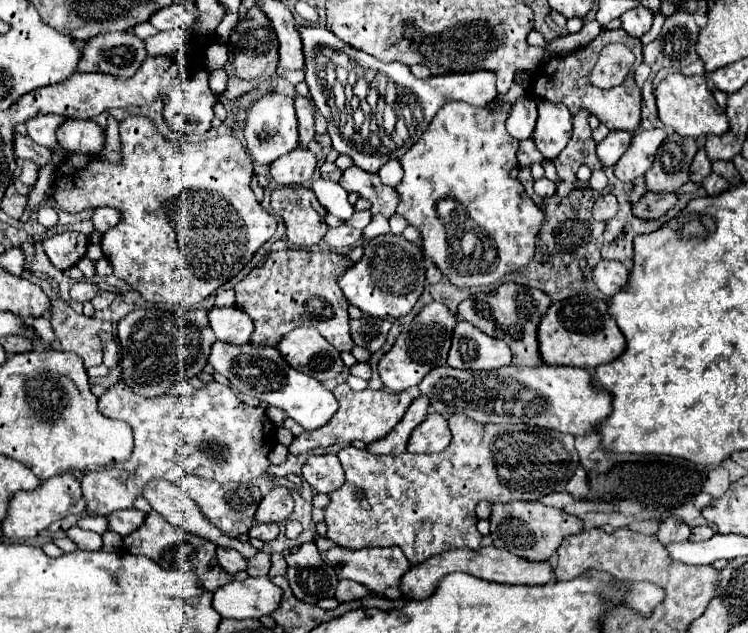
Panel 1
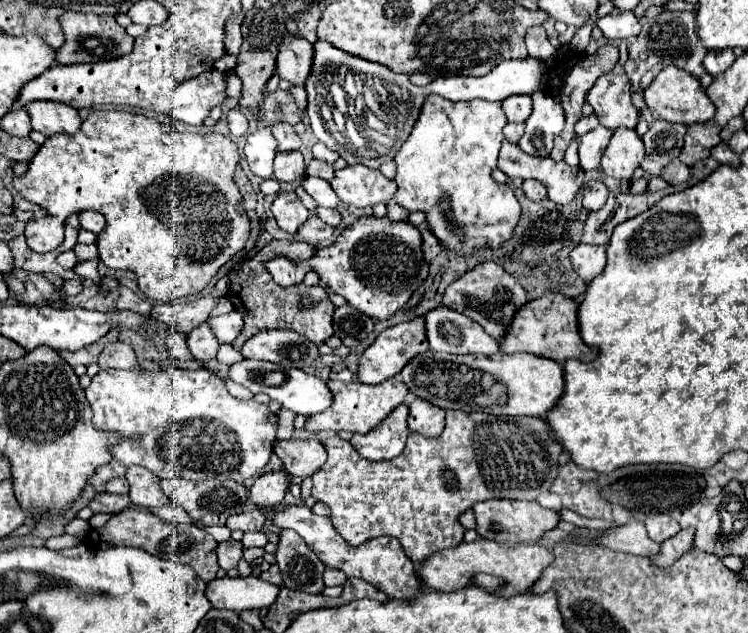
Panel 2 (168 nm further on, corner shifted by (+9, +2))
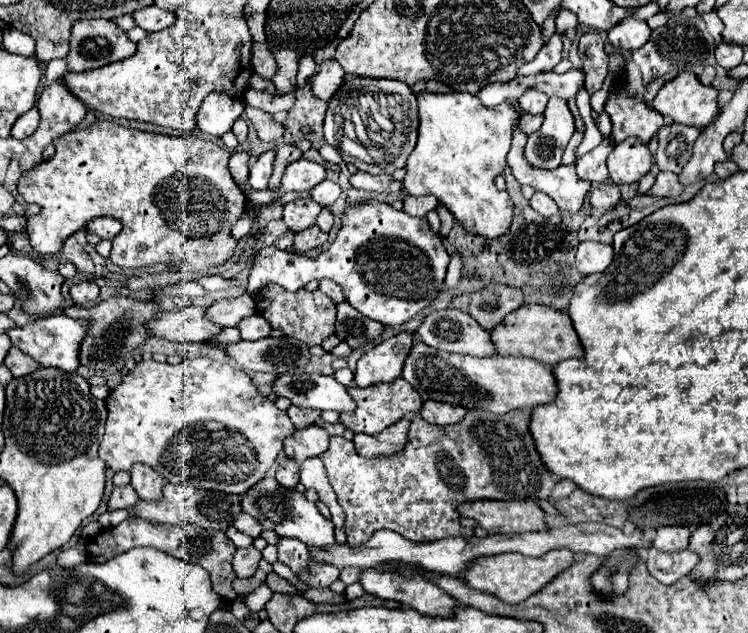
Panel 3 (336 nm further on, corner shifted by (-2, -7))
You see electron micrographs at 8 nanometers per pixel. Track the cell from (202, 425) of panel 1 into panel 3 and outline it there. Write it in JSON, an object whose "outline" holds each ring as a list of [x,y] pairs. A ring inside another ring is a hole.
{"outline":[[[193,358],[179,366],[167,362],[159,364],[155,360],[141,362],[115,390],[111,390],[105,404],[109,416],[99,456],[107,466],[113,470],[129,470],[131,464],[145,462],[157,468],[157,472],[169,482],[229,494],[243,494],[251,484],[257,484],[283,448],[283,438],[295,430],[287,412],[279,410],[273,400],[263,398],[243,370],[211,358]]]}

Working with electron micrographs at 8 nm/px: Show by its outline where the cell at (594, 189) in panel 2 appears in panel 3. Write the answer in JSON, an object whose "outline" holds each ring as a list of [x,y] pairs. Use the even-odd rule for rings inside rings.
{"outline":[[[611,180],[593,186],[591,192],[589,192],[589,204],[591,204],[593,208],[605,208],[605,210],[609,210],[609,208],[613,208],[619,200],[621,200],[619,186],[613,184]]]}

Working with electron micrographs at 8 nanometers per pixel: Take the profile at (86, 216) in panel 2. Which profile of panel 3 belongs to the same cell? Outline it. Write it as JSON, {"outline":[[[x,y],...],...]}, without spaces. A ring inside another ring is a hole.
{"outline":[[[103,216],[103,218],[93,218],[87,226],[89,232],[97,234],[99,238],[115,238],[115,234],[121,232],[121,222],[117,218],[111,218],[111,216]]]}

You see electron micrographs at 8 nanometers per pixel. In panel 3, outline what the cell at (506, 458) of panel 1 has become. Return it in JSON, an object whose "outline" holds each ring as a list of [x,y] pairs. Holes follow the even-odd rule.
{"outline":[[[521,408],[507,414],[493,414],[487,410],[469,410],[465,418],[451,426],[429,424],[421,414],[411,420],[409,436],[405,448],[395,456],[383,458],[363,458],[355,452],[351,440],[343,436],[331,436],[329,448],[319,454],[325,464],[329,484],[337,494],[347,520],[347,544],[359,546],[367,542],[377,530],[389,528],[405,536],[407,540],[439,540],[449,536],[463,536],[459,524],[457,506],[463,502],[473,502],[479,498],[493,500],[545,500],[555,486],[555,476],[543,468],[531,434],[527,432],[529,410]]]}

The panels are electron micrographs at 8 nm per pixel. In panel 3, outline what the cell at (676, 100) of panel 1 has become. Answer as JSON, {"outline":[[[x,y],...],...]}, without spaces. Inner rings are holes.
{"outline":[[[681,72],[679,76],[675,76],[671,82],[667,82],[657,92],[657,96],[653,98],[651,108],[657,110],[663,116],[673,118],[677,124],[687,124],[687,126],[703,128],[703,126],[707,126],[707,124],[711,124],[715,120],[715,114],[719,114],[717,94],[719,92],[713,86],[703,86],[693,72]]]}

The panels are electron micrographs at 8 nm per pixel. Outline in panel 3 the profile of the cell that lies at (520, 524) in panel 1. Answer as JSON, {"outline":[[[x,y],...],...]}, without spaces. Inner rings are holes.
{"outline":[[[473,500],[459,506],[459,514],[473,518],[489,534],[507,532],[537,532],[547,528],[545,514],[537,502],[503,502],[503,500]]]}

